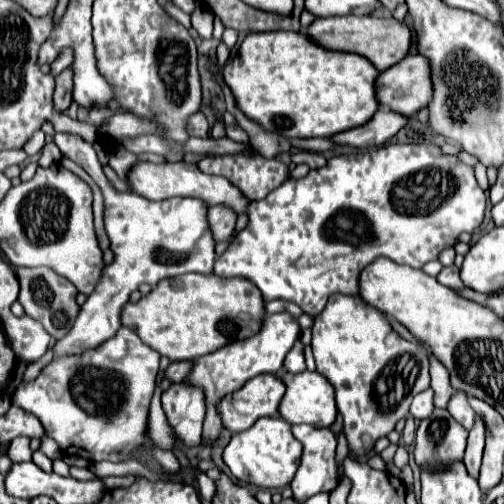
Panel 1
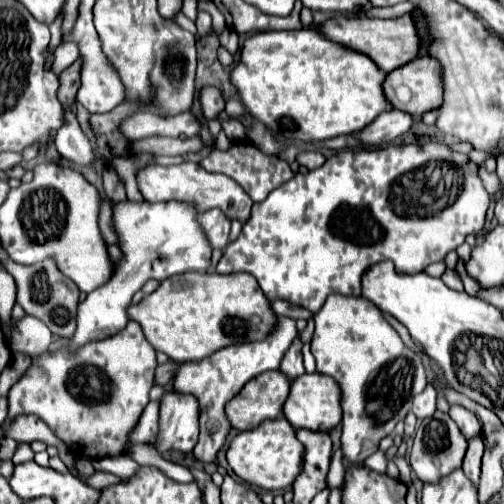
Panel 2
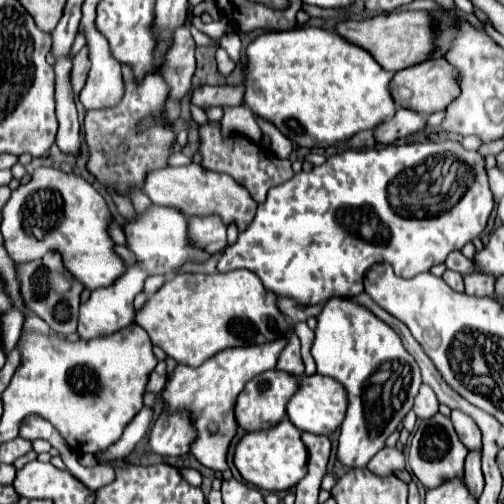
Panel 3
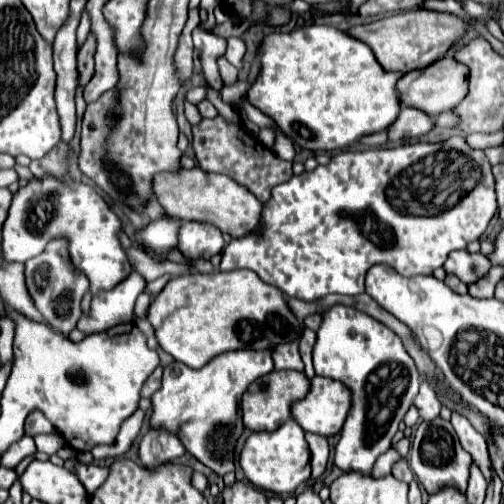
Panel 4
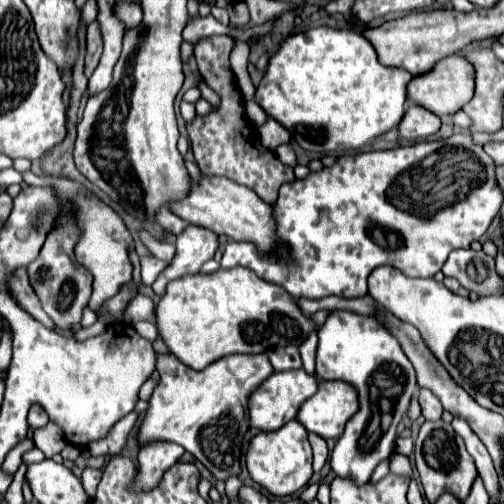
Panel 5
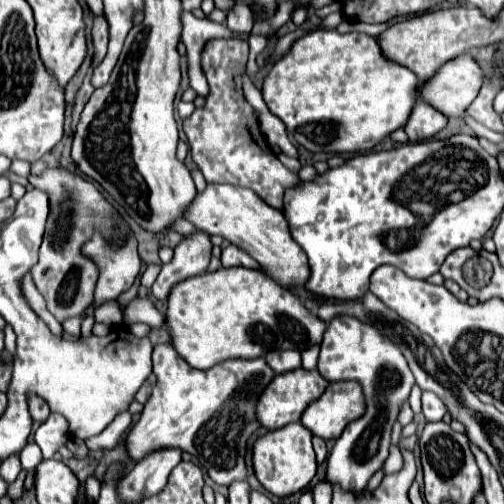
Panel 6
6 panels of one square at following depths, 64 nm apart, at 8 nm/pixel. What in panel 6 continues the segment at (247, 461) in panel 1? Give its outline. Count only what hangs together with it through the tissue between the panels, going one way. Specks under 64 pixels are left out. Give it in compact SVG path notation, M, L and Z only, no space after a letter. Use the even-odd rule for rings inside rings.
M292 422L280 430L266 432L264 436L256 438L252 448L252 468L258 482L274 496L286 498L304 488L308 488L310 480L316 474L316 456L310 442L312 434L300 422Z

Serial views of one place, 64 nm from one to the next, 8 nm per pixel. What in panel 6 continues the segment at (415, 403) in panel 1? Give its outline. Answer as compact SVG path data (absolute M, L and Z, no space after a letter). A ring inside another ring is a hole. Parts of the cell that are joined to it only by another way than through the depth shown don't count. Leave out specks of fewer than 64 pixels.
M424 392L422 394L422 412L428 422L440 422L442 416L446 414L446 408L444 408L444 402L434 392Z

